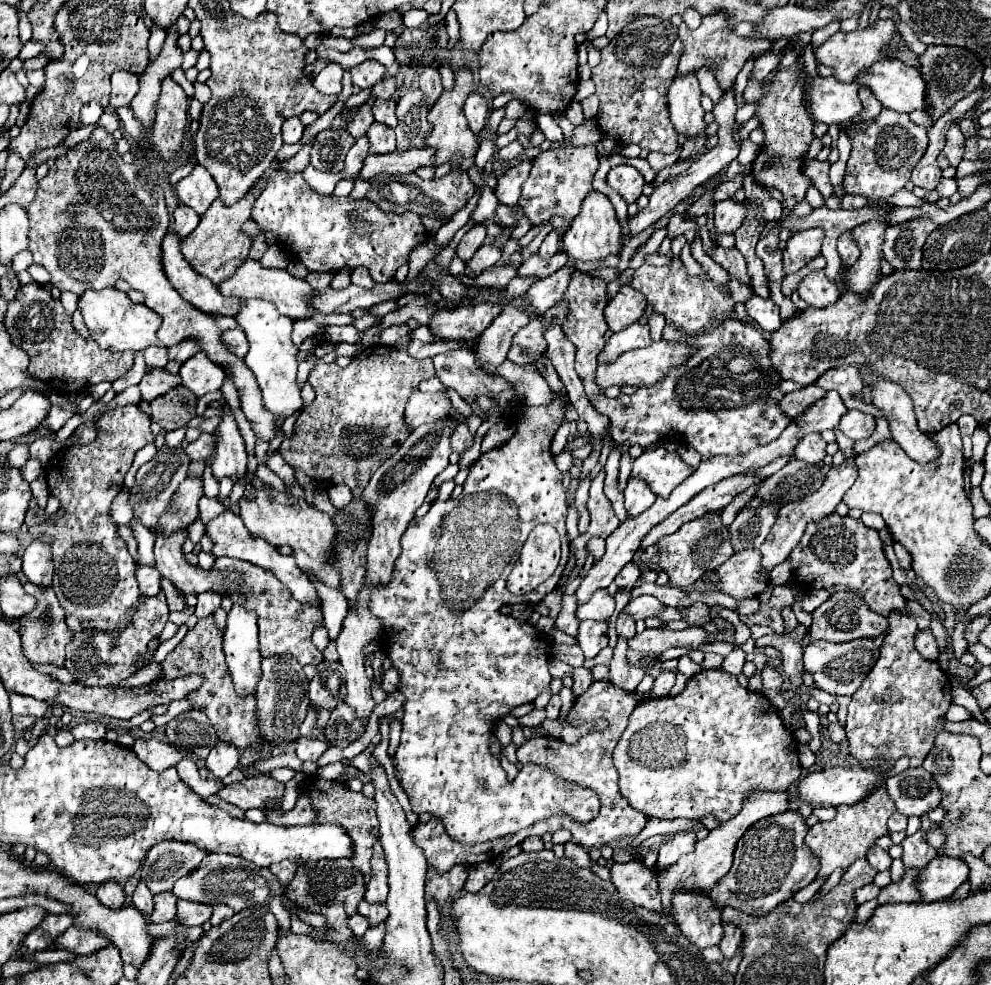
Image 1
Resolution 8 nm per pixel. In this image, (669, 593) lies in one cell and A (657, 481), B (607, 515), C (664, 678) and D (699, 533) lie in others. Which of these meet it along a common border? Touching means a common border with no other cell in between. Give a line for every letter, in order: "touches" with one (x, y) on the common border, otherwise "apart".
A: apart
B: apart
C: apart
D: touches (677, 587)

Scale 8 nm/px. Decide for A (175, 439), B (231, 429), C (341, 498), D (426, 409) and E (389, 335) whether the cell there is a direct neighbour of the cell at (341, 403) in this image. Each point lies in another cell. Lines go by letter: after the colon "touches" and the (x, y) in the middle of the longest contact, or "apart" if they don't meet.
A: apart
B: apart
C: touches (343, 484)
D: touches (404, 411)
E: touches (387, 345)

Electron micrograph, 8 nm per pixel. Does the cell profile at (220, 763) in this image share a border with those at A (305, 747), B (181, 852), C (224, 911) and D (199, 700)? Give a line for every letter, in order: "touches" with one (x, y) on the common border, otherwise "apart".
A: apart
B: apart
C: apart
D: touches (231, 744)

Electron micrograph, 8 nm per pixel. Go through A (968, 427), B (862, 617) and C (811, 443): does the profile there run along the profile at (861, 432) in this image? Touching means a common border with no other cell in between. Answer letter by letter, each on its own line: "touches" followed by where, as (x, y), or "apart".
A: apart
B: apart
C: apart

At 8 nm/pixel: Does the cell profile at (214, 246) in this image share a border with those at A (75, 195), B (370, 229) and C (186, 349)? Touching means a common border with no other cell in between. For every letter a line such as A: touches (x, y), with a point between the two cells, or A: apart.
A: apart
B: touches (253, 202)
C: apart

